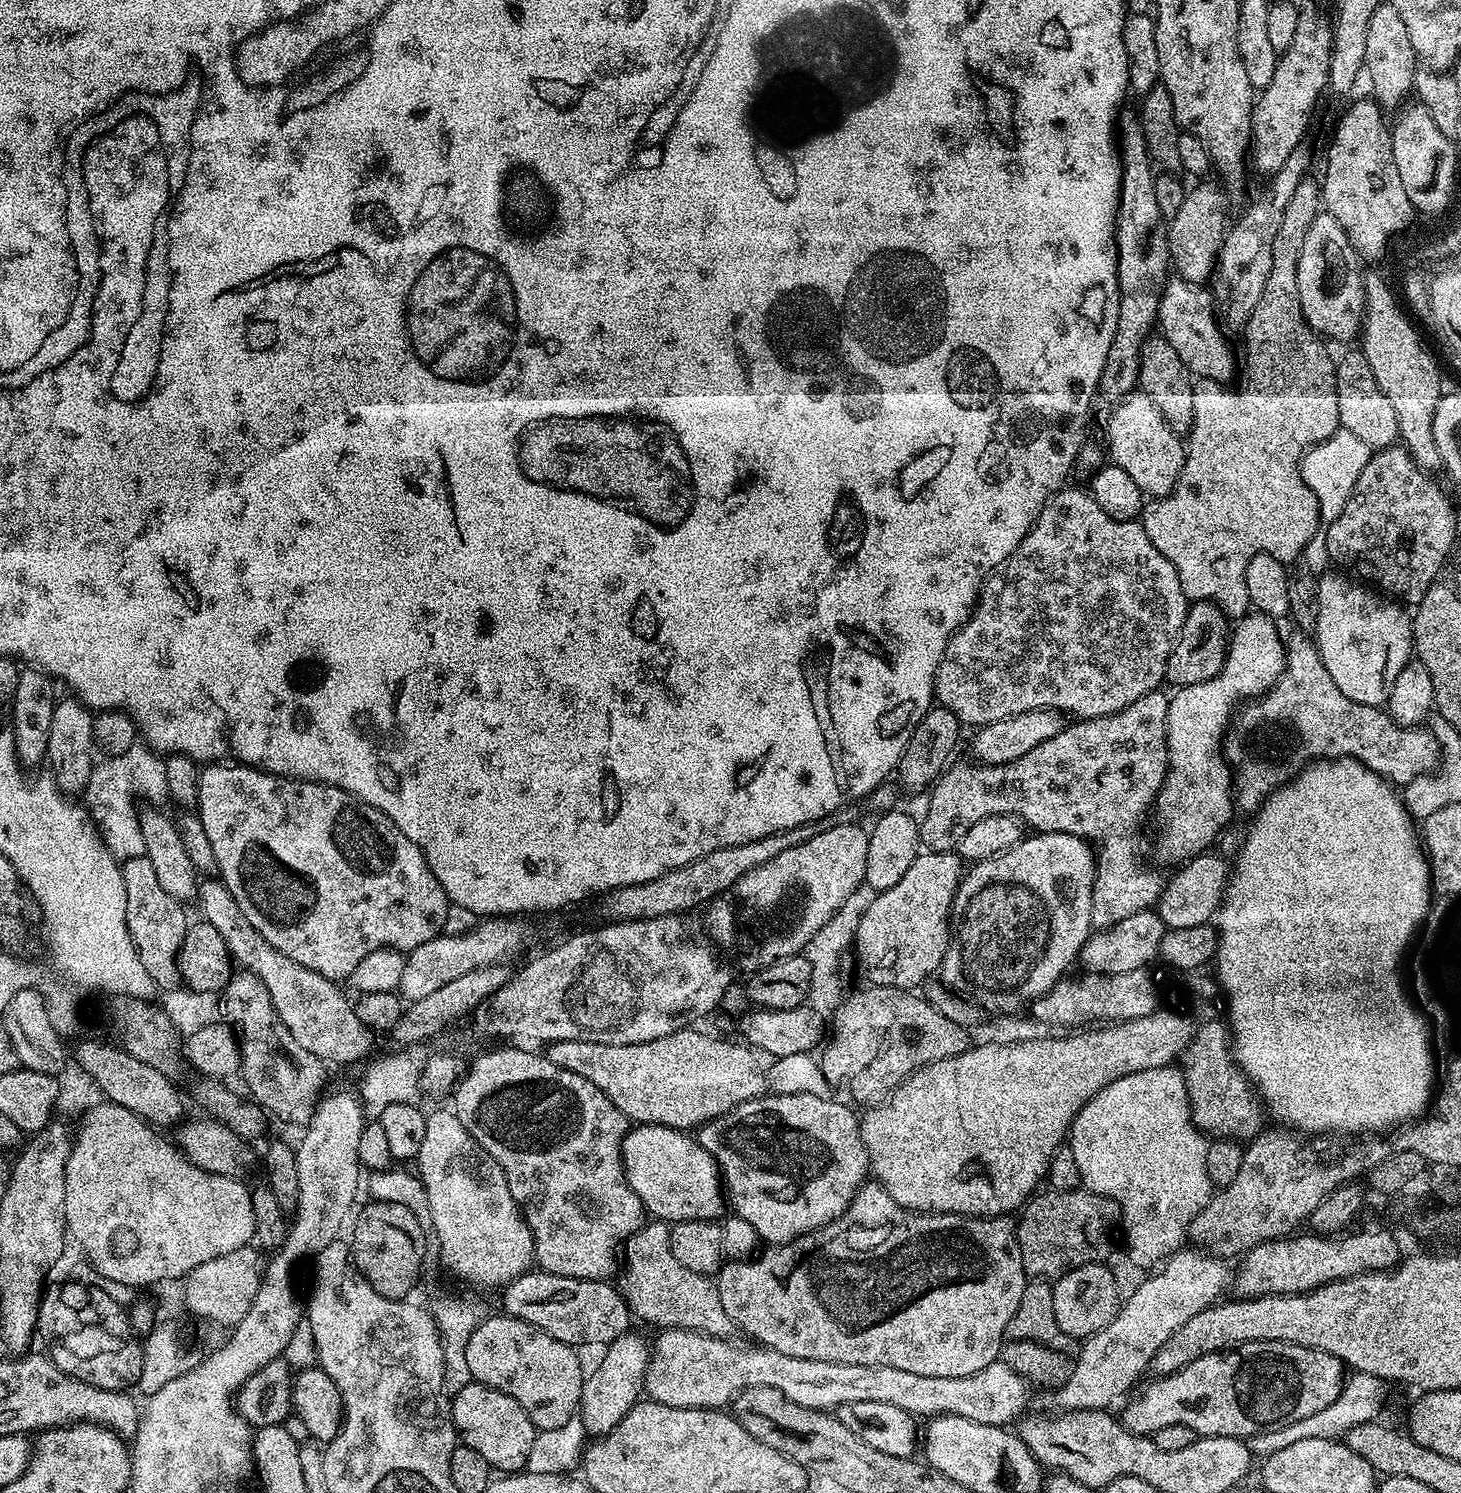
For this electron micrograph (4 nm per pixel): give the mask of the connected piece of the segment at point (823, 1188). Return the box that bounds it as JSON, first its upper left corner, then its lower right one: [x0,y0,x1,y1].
[695,1094,869,1245]

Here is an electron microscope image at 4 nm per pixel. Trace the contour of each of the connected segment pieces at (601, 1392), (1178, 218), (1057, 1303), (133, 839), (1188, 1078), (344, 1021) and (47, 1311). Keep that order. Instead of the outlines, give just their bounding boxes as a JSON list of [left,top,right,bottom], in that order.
[[578,1330,650,1437],[1166,182,1224,282],[1052,1263,1122,1338],[82,742,169,862],[1182,1019,1266,1142],[198,879,374,1065],[36,1282,143,1392]]

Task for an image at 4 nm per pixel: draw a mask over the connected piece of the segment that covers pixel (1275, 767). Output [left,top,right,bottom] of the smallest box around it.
[1222,635,1441,814]

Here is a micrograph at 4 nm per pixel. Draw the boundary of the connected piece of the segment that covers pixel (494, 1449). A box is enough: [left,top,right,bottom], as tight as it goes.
[450,1382,538,1474]

